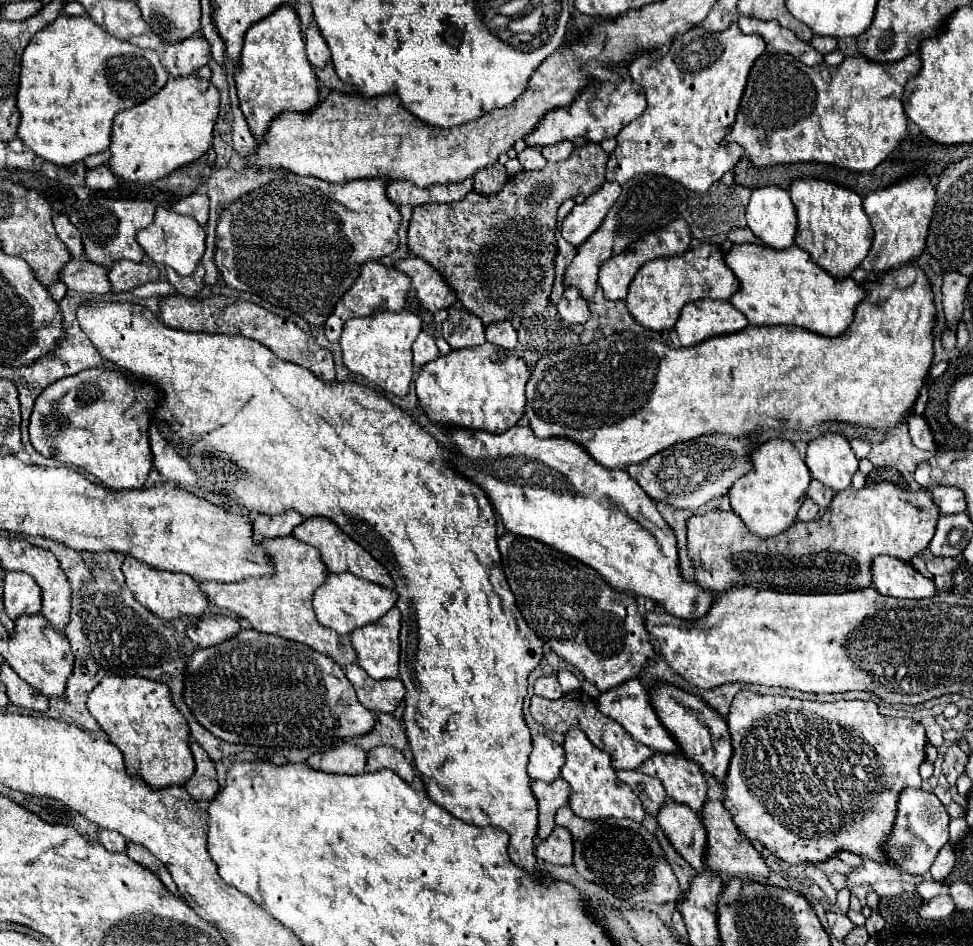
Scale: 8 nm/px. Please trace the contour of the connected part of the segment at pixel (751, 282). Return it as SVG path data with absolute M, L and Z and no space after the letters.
M740 243L732 245L724 261L740 281L740 289L730 297L730 303L746 315L750 325L796 325L818 335L836 337L850 327L854 309L864 299L864 291L854 279L836 281L798 245L774 251L754 243Z

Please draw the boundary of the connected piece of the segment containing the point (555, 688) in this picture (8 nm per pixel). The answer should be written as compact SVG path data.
M548 675L548 677L536 679L534 693L544 697L544 699L558 699L562 695L562 689L560 689L560 683L556 681L556 675Z

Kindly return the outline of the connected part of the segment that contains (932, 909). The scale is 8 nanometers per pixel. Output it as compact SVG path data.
M938 895L930 901L924 901L916 911L922 921L942 921L954 913L954 901L950 895Z

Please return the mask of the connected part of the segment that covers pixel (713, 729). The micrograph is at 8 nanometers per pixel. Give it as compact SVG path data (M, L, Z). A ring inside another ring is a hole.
M656 685L656 689L650 689L652 705L664 723L664 727L674 735L676 741L680 741L680 749L684 749L684 755L692 761L696 761L704 773L714 775L720 783L726 777L726 769L732 757L732 745L730 745L730 733L726 719L722 719L718 713L714 713L702 699L670 685Z

